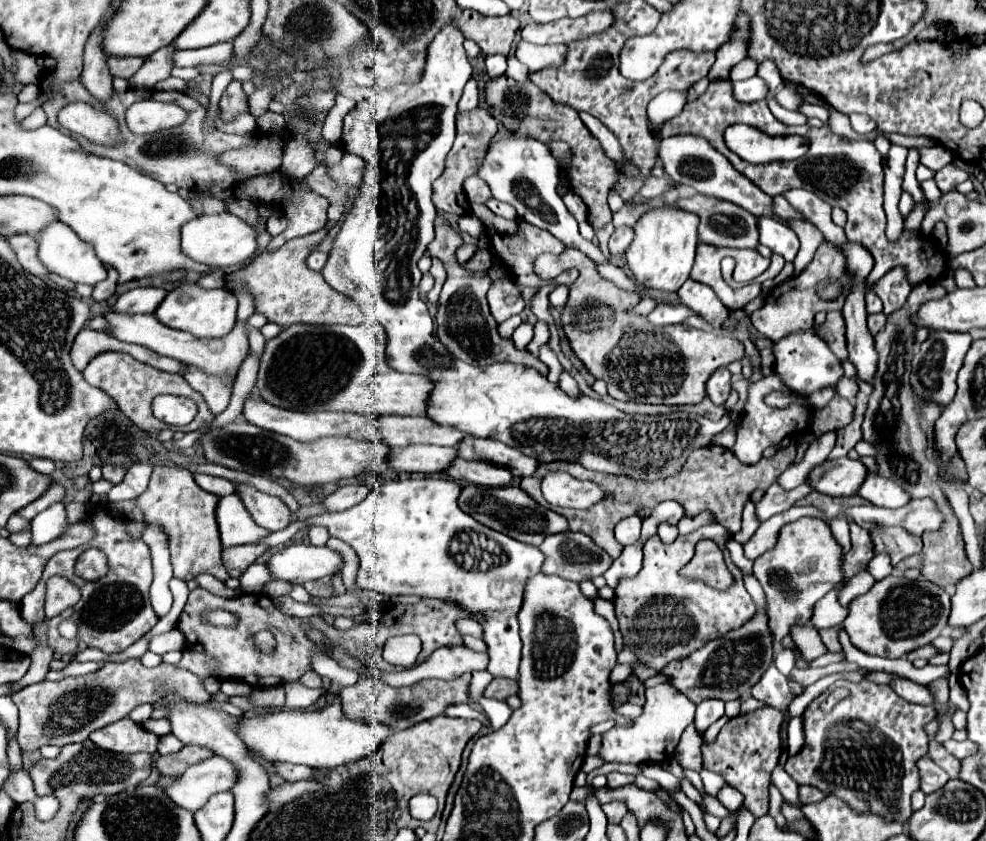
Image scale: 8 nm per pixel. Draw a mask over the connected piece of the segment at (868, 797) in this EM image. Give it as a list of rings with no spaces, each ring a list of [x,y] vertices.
[[[837,681],[833,687],[847,687],[849,697],[839,701],[829,713],[823,713],[819,709],[821,697],[809,703],[809,707],[803,713],[805,745],[797,755],[787,759],[785,771],[801,785],[813,785],[825,791],[827,795],[845,799],[855,811],[869,809],[885,813],[887,819],[909,819],[911,793],[919,789],[917,761],[927,753],[927,735],[923,733],[923,725],[935,718],[935,709],[907,703],[905,699],[897,697],[889,685],[875,685],[871,681]]]

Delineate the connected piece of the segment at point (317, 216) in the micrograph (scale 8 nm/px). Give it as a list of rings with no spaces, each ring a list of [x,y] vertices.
[[[293,189],[289,202],[282,207],[285,215],[289,217],[289,227],[282,234],[272,238],[266,251],[275,251],[289,239],[303,237],[323,229],[327,223],[327,207],[329,201],[325,197],[317,193],[301,195],[301,191]]]

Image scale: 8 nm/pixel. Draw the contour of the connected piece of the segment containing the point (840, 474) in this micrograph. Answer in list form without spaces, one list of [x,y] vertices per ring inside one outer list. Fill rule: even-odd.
[[[841,457],[841,459],[827,459],[821,465],[817,465],[809,473],[807,483],[819,493],[831,497],[843,497],[843,495],[855,495],[865,475],[867,469],[863,463],[853,461],[849,457]]]

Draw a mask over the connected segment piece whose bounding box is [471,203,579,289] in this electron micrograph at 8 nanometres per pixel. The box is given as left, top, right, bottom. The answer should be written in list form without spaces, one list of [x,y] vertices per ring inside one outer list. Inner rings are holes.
[[[471,203],[471,207],[473,207],[473,213],[475,213],[475,215],[483,221],[483,225],[487,227],[487,233],[489,233],[489,239],[491,239],[493,255],[495,255],[495,257],[497,257],[497,259],[505,265],[505,267],[511,267],[511,269],[513,269],[515,279],[517,279],[519,283],[539,289],[539,287],[541,287],[541,285],[545,285],[545,283],[551,283],[551,285],[559,285],[559,283],[571,285],[571,283],[579,277],[579,271],[577,271],[577,269],[567,269],[567,271],[563,271],[561,275],[557,275],[555,279],[549,279],[549,281],[541,279],[541,277],[535,273],[535,269],[533,269],[535,259],[537,259],[541,253],[561,255],[561,253],[565,251],[565,245],[563,245],[557,237],[549,235],[549,231],[541,231],[541,229],[537,229],[537,227],[531,227],[531,225],[529,225],[529,223],[525,223],[525,221],[515,221],[515,223],[513,223],[513,227],[515,227],[515,231],[513,231],[513,233],[509,233],[509,231],[503,231],[503,233],[499,233],[499,231],[497,231],[497,233],[495,233],[493,225],[501,225],[503,221],[501,221],[497,215],[493,215],[493,213],[491,213],[485,205]]]

